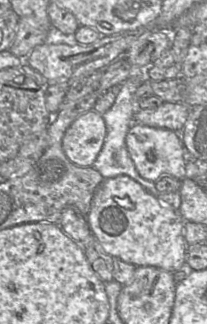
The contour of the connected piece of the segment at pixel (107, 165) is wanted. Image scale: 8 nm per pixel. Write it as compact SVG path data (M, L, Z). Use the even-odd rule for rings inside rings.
M135 68L134 73L118 87L118 94L114 104L103 114L107 133L103 147L94 161L93 167L104 179L127 175L142 185L151 195L158 198L160 193L156 189L155 182L146 180L139 175L126 147L126 135L134 123L134 114L137 110L135 92L143 82L143 78L146 77L147 70L148 68Z

